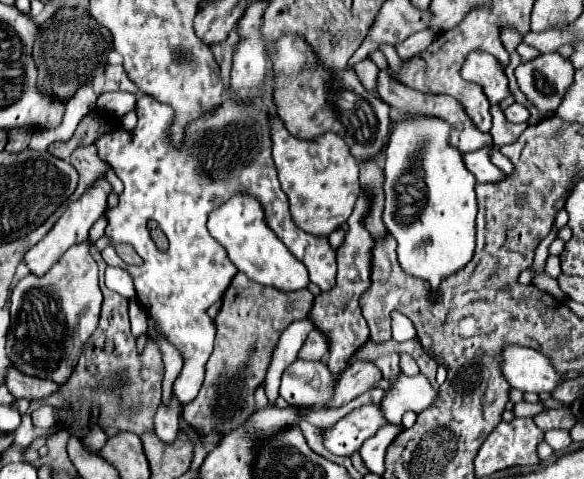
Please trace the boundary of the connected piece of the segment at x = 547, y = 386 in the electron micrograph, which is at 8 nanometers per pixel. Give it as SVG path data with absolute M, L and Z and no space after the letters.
M519 345L505 347L501 369L509 385L521 391L553 393L565 381L565 373L559 373L545 353Z

